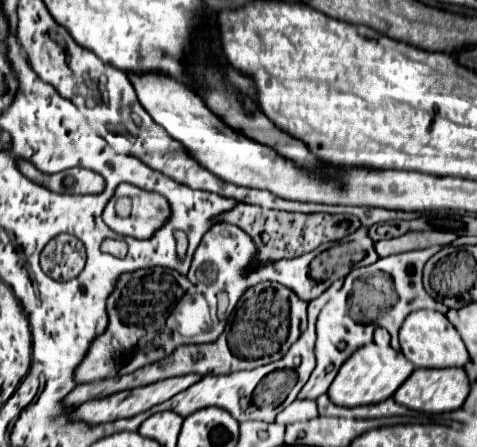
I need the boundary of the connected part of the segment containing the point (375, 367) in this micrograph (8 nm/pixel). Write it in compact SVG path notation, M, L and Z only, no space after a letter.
M368 343L356 349L348 361L340 367L336 379L328 389L328 397L332 403L342 407L356 407L356 405L370 405L380 403L394 395L394 391L410 377L414 365L392 347L378 347L376 343Z

